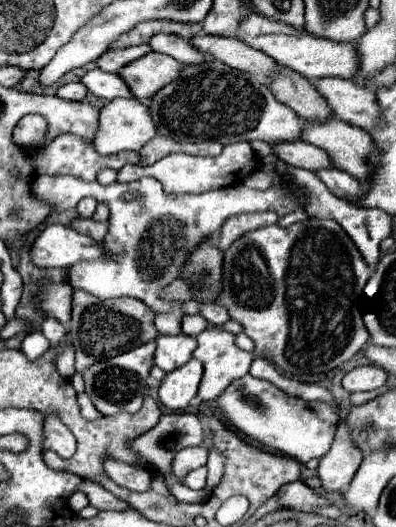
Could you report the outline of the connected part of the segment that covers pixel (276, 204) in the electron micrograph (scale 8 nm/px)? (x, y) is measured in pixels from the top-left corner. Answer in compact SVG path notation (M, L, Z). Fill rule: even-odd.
M38 176L34 180L34 192L50 202L52 208L56 208L56 212L62 212L62 210L68 210L68 208L74 208L84 196L94 196L98 202L106 202L110 206L110 230L104 238L106 242L106 258L104 260L98 260L98 262L80 262L80 264L74 264L70 268L70 286L72 288L80 288L80 290L86 290L90 294L94 294L96 298L120 298L122 294L124 296L132 296L132 298L138 298L142 300L150 310L154 310L154 326L160 334L166 334L166 336L176 336L180 334L180 322L182 322L182 310L180 310L180 302L162 302L158 300L158 290L166 284L170 284L180 266L184 264L186 260L186 252L194 250L198 246L198 242L202 242L204 238L208 238L210 234L214 236L220 226L234 214L242 214L242 212L262 212L262 210L274 210L278 216L286 216L290 212L294 212L296 208L302 208L304 206L304 198L296 192L292 192L290 188L270 188L270 190L252 190L252 188L246 188L244 184L234 184L234 186L226 186L226 188L218 188L218 190L210 190L210 192L202 192L202 194L166 194L162 190L162 184L154 178L140 178L140 180L134 180L134 182L128 182L128 184L120 184L120 182L114 182L114 184L108 184L108 186L102 186L98 184L96 180L94 182L86 182L86 180L80 180L80 178L70 178L70 176ZM126 192L136 192L138 198L126 202L124 200L124 194Z

